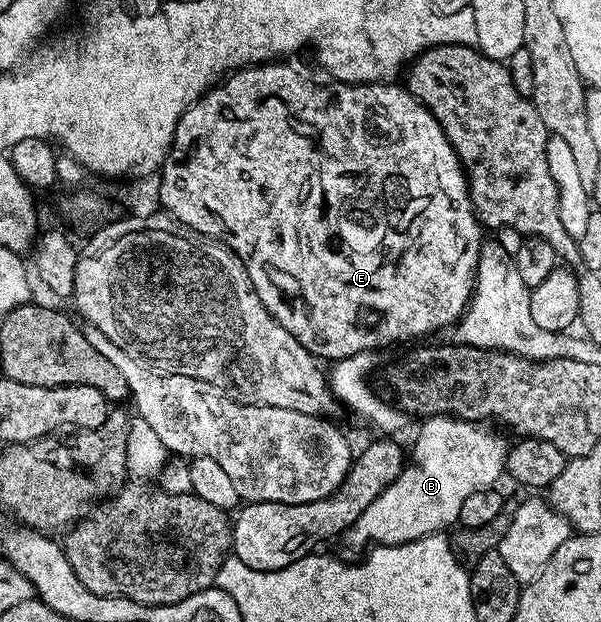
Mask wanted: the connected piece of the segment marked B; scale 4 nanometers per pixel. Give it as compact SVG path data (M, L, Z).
M428 417L420 425L423 426L415 437L415 446L409 449L409 460L397 475L397 479L361 513L350 529L343 534L342 544L347 544L353 552L362 554L376 545L404 545L422 537L442 534L458 522L461 506L465 504L465 499L469 499L469 495L474 495L476 491L494 489L500 484L499 476L501 478L504 476L507 467L509 441L506 441L501 434L494 433L494 431L499 431L492 428L490 424L462 421L460 417Z

